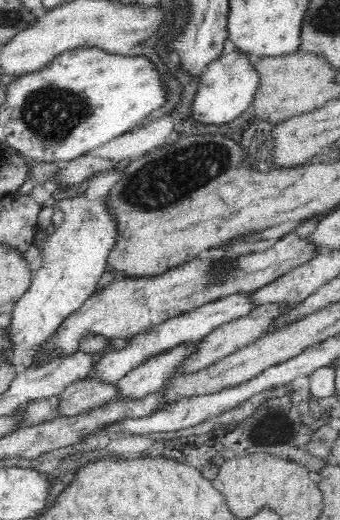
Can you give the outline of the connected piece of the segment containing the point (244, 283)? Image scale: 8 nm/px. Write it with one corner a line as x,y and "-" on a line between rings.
293,231
286,234
275,242
275,246
263,250
263,252
255,252
255,254
243,254
239,258
233,260
225,260
225,264
213,264
211,260
200,260
193,258
193,262
187,261
179,267
163,272
159,276
141,276
141,278
130,278
130,276
118,277
109,283
100,292
93,293
82,305
79,310
73,312
71,316
63,320
63,324
56,335
52,337
41,348
45,356
53,355
53,359
62,357
63,355
72,355
79,351
78,342
87,334
103,335
108,339
131,338
145,330
151,328
153,325
161,324
169,318
179,316
188,310
193,310
208,302
219,300
220,298
229,296
235,293
251,293
259,288
271,284
277,277
283,276
287,273
289,268
295,268
317,256
317,248
313,242
309,242
307,238
299,238

